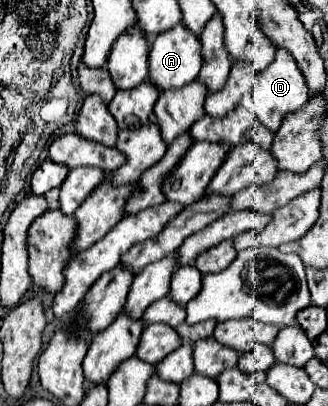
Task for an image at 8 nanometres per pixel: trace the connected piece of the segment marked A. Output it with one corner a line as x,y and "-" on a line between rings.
182,23
174,27
174,31
166,31
166,35
158,35
158,39
152,43
150,55
148,55
148,79
162,91
172,87
184,87
190,81
198,77
198,71
202,67
202,55
200,55
200,39
196,35
190,35

